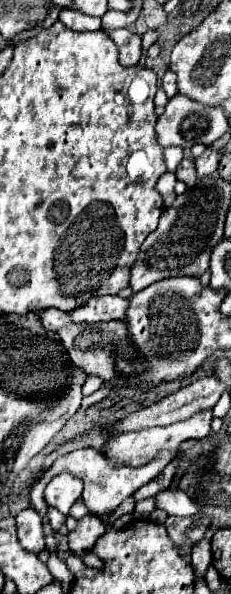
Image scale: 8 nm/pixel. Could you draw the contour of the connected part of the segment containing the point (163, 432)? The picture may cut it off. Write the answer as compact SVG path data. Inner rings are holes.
M202 410L188 420L182 420L182 422L164 426L164 428L148 428L148 430L142 430L142 432L122 434L122 436L118 436L118 440L114 440L114 444L110 442L104 452L110 458L110 462L128 464L128 466L142 466L142 464L150 462L160 450L178 450L178 446L184 440L206 438L210 434L210 424L212 424L212 410Z

